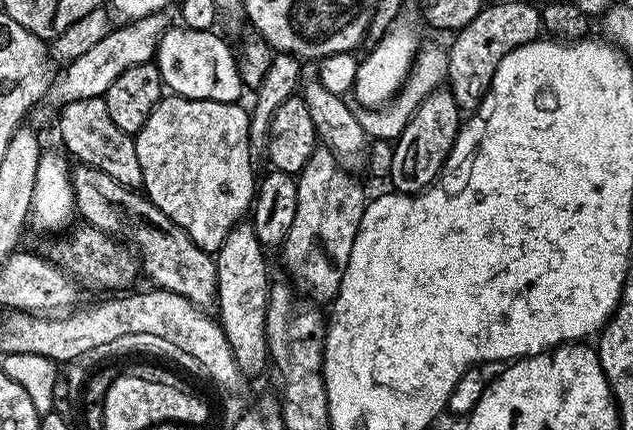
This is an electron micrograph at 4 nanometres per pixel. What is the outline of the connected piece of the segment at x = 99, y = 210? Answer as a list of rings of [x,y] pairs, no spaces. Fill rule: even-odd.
[[[75,164],[70,167],[70,171],[78,217],[86,225],[110,234],[116,240],[130,243],[141,263],[142,273],[145,278],[147,274],[151,281],[148,283],[152,287],[177,292],[177,296],[183,296],[200,308],[216,305],[217,276],[214,257],[197,248],[197,244],[193,244],[187,233],[173,224],[173,220],[169,220],[169,216],[165,216],[161,208],[157,208],[138,189],[117,184],[113,176],[105,176],[105,172],[97,168]]]

